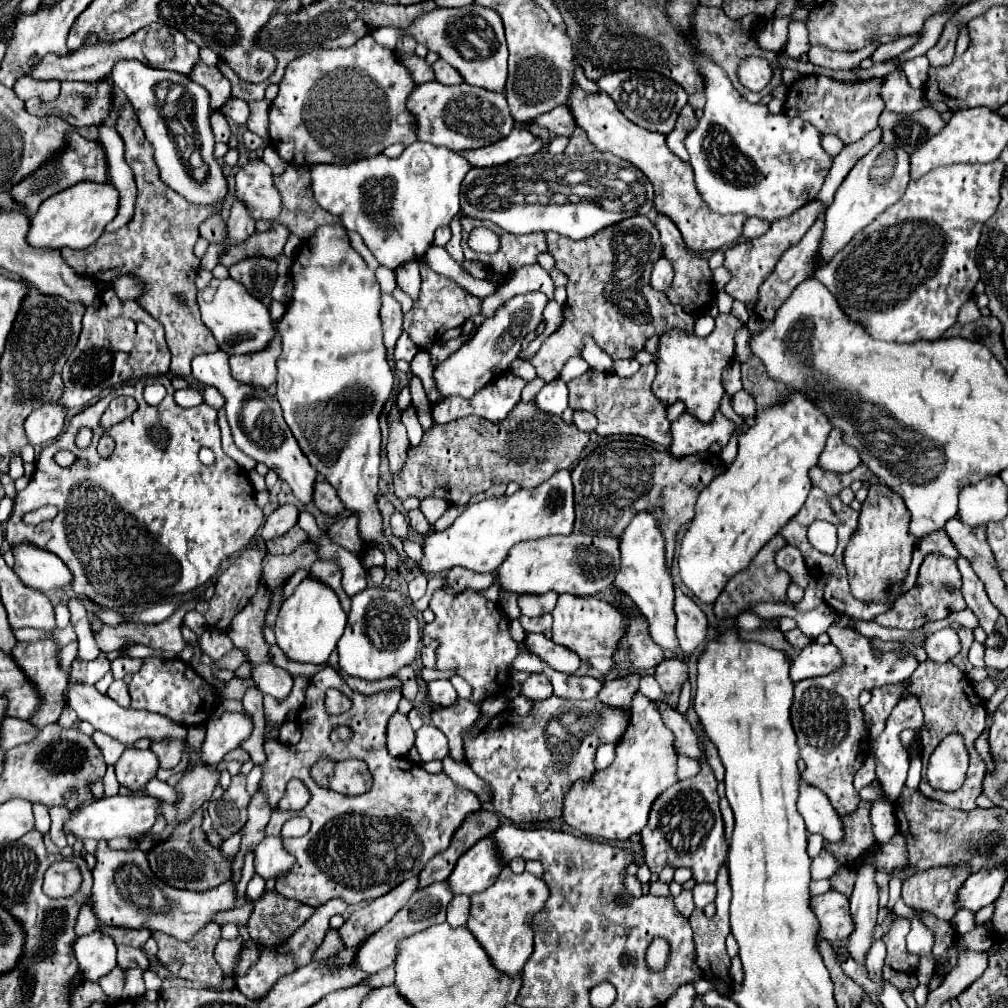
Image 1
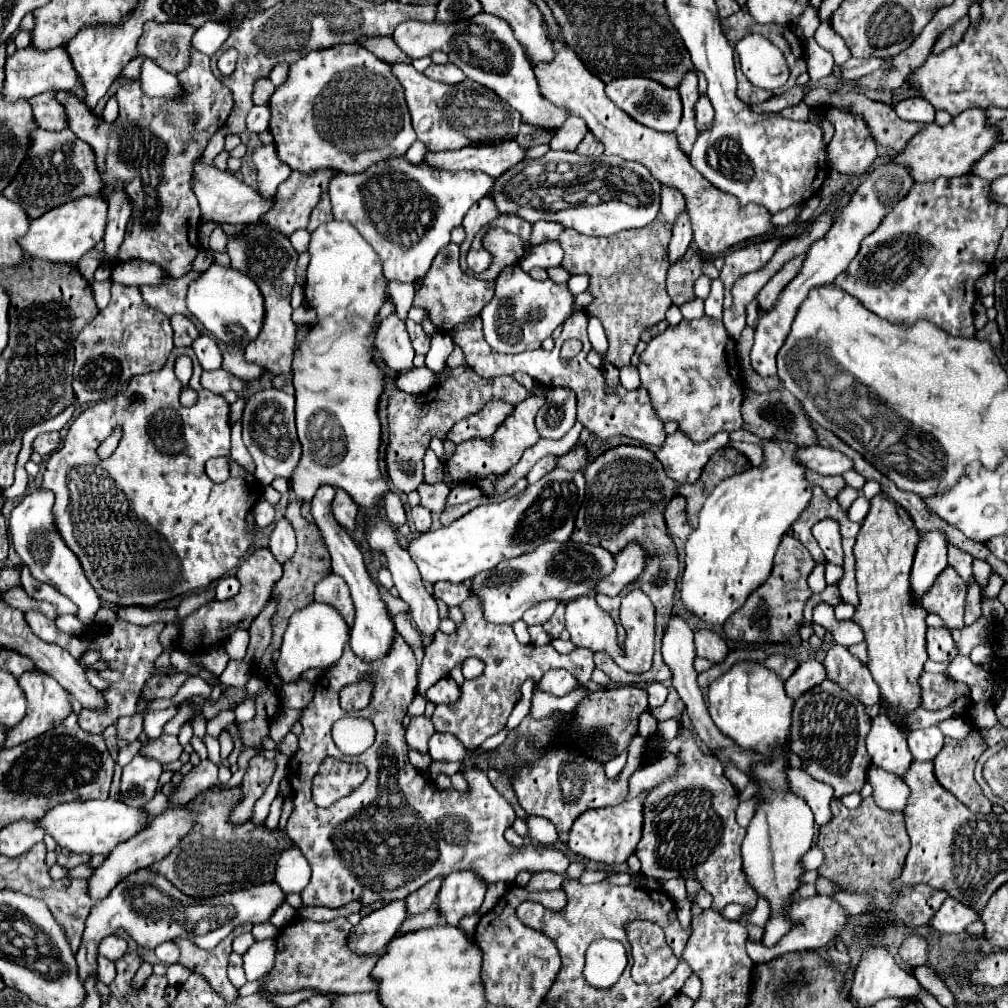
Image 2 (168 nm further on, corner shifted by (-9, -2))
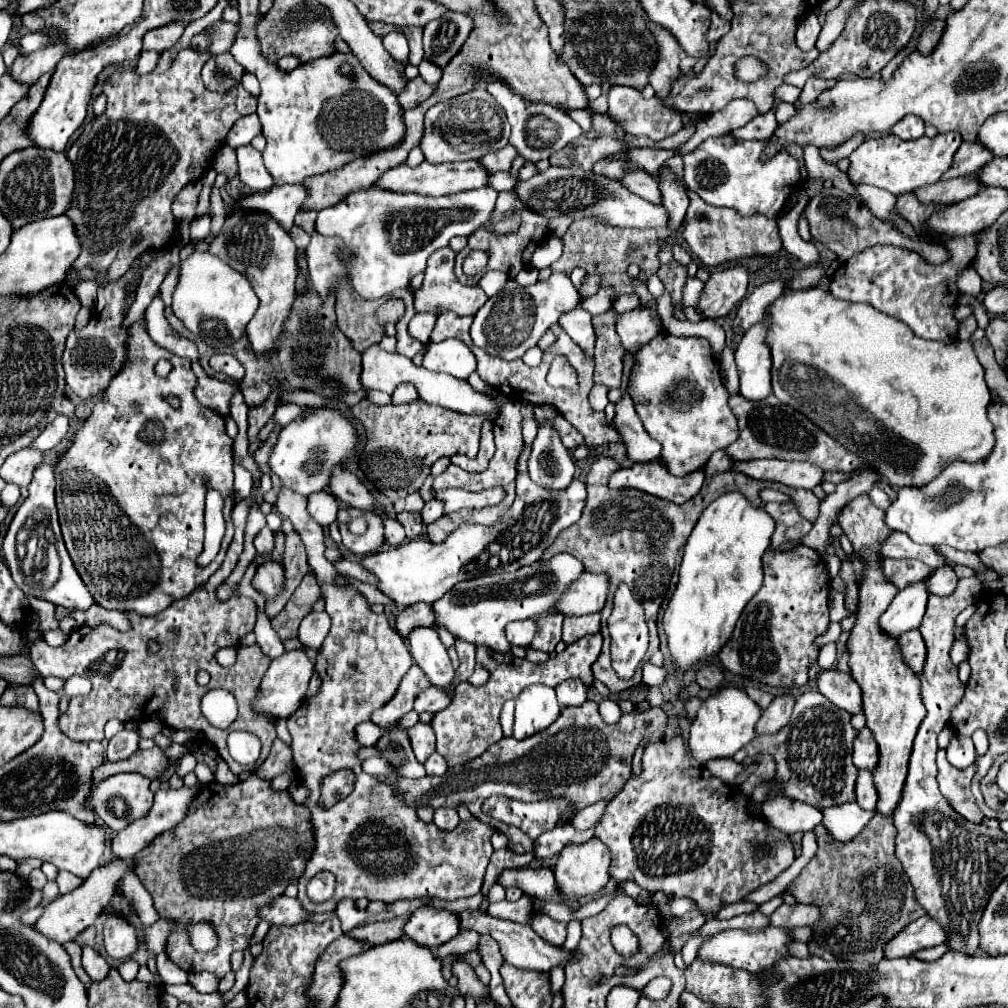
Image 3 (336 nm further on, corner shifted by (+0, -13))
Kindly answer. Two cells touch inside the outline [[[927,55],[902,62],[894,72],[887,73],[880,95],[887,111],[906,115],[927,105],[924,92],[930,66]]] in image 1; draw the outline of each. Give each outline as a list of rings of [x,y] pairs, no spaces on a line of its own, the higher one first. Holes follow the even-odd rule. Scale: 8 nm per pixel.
[[[924,54],[923,56],[916,56],[907,62],[902,62],[898,65],[898,68],[906,75],[907,82],[909,82],[911,88],[923,90],[927,83],[927,78],[929,78],[930,64],[927,55]]]
[[[899,68],[894,72],[887,73],[883,79],[880,95],[886,104],[887,111],[897,115],[906,115],[926,107],[924,89],[911,88],[906,75]]]

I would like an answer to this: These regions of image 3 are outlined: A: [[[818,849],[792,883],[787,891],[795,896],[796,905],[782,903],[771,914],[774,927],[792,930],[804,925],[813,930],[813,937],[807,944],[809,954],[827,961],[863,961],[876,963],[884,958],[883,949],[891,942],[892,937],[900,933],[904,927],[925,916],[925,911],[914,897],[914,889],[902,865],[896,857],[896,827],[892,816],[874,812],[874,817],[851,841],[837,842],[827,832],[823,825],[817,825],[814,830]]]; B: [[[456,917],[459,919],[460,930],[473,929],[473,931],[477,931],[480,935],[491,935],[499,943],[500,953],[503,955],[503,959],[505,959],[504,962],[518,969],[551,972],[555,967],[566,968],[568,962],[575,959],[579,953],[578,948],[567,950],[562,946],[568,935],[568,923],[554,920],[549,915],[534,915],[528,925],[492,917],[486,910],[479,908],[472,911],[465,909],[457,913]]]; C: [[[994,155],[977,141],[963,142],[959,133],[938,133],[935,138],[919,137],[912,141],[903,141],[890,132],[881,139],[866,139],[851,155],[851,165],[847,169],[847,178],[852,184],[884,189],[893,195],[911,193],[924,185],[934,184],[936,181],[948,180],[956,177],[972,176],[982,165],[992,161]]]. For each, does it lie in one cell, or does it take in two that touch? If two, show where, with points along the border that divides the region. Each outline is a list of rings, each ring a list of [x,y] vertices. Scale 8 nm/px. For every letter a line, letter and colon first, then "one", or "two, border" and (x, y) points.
A: two, border (796, 903), (813, 904), (818, 909), (819, 918), (810, 926)
B: two, border (530, 924), (544, 940), (561, 946)
C: two, border (962, 141), (954, 152), (950, 166), (941, 176), (942, 179)

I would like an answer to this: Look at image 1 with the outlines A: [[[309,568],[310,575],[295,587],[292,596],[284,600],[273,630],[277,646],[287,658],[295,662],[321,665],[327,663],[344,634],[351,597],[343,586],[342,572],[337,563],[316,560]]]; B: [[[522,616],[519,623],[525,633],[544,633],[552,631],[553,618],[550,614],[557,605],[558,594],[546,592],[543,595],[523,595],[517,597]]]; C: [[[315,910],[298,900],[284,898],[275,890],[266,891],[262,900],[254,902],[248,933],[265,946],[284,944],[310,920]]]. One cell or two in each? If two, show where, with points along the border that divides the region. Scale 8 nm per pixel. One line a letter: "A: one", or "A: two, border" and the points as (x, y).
A: two, border (309, 575), (324, 583), (335, 594), (340, 607), (347, 613)
B: two, border (549, 613), (543, 613), (534, 617), (522, 615)
C: one

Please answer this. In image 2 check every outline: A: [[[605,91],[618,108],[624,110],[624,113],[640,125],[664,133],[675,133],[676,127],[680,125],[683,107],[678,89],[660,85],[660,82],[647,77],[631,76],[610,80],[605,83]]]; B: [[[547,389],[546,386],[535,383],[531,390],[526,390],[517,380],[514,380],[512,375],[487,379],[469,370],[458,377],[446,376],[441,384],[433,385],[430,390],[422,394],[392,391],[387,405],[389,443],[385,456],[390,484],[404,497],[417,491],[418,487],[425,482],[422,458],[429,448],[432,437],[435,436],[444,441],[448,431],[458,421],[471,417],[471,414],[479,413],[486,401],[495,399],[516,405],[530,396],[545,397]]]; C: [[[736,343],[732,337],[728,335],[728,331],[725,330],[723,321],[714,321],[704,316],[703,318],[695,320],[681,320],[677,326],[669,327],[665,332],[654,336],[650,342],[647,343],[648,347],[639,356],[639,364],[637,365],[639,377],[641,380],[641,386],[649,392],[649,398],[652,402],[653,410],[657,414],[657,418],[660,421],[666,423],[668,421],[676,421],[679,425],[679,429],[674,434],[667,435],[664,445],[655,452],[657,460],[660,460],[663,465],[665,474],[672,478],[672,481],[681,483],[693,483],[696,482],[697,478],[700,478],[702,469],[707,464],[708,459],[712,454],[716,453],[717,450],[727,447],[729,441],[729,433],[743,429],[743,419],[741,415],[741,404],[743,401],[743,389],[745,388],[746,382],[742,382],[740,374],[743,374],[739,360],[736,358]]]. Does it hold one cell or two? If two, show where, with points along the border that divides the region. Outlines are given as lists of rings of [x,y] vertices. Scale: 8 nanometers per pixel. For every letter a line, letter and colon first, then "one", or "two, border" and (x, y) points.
A: one
B: one
C: two, border (678, 429), (695, 441), (704, 441), (723, 430), (729, 432)

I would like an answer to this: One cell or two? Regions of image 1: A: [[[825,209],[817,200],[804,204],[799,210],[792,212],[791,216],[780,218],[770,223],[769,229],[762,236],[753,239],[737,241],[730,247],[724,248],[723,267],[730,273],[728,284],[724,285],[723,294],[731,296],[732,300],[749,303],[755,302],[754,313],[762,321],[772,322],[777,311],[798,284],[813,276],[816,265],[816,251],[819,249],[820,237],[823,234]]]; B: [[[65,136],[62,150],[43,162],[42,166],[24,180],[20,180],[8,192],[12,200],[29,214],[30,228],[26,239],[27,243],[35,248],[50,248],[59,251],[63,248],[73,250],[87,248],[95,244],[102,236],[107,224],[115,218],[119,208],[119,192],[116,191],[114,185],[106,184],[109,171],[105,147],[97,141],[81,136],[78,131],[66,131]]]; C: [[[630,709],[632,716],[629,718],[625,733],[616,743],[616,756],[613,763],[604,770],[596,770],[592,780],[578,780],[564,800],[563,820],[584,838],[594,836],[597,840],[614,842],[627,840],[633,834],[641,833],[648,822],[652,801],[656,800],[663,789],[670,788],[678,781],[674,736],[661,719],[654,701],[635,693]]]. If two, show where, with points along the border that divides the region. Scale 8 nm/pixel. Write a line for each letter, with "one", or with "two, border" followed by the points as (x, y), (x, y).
A: two, border (822, 215), (778, 258), (758, 286), (755, 302)
B: two, border (105, 183), (83, 181), (66, 187), (51, 195), (29, 217)
C: one

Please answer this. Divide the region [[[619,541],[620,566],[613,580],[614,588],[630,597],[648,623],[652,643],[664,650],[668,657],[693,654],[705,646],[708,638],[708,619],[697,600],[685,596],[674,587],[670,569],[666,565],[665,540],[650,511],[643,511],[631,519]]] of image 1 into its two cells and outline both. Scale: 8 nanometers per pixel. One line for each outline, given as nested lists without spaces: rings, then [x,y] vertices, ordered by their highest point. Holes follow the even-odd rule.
[[[650,511],[636,514],[618,541],[620,566],[612,586],[637,605],[647,620],[652,643],[661,647],[668,657],[681,658],[683,653],[676,636],[675,589],[670,569],[666,565],[665,540]]]
[[[674,587],[676,614],[676,636],[683,656],[693,654],[705,646],[708,638],[708,619],[697,600],[685,596],[680,587]]]

